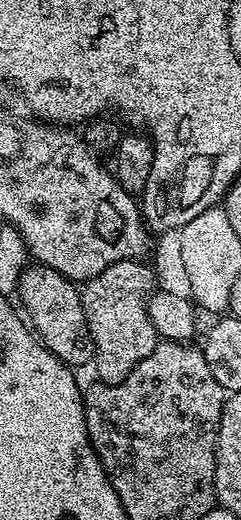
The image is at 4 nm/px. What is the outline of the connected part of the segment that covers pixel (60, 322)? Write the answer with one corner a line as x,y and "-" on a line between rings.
29,264
20,274
20,282
16,285
16,294
18,299
20,298
19,305
22,310
22,305
24,305
23,313
30,323
31,329
35,331
44,347
57,360
69,368
84,366
87,362
89,365
93,361
92,337
86,324
77,283
54,272
54,268
49,266

